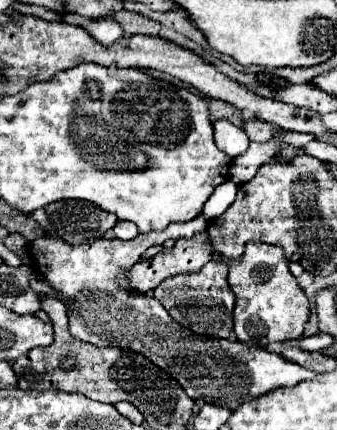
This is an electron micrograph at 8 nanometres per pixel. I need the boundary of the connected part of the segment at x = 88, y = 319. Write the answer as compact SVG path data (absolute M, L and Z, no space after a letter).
M200 215L187 222L170 223L164 232L138 234L134 240L128 240L128 242L118 240L118 238L114 238L114 240L100 238L94 244L72 246L72 244L66 244L64 240L58 238L58 260L36 260L34 264L36 264L36 270L40 272L40 276L50 284L50 288L54 292L60 294L60 300L66 304L68 328L70 328L70 334L74 338L78 338L82 342L90 342L98 348L124 348L124 350L132 350L136 354L142 354L150 362L154 362L158 368L168 372L172 378L176 378L192 400L202 398L208 404L236 410L238 404L242 404L242 402L260 398L262 394L266 394L274 388L280 388L280 386L290 388L302 380L314 378L316 374L300 368L298 364L292 364L292 362L280 358L278 354L272 354L272 352L256 348L256 346L248 346L240 340L194 336L192 330L188 330L188 328L180 326L176 320L172 320L172 316L166 312L166 308L154 296L132 292L132 288L128 288L130 282L126 278L128 268L132 268L140 260L140 256L146 248L160 246L170 238L172 240L181 237L191 238L194 234L204 231L207 226L208 220Z

